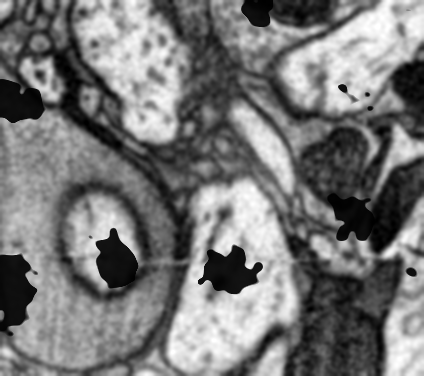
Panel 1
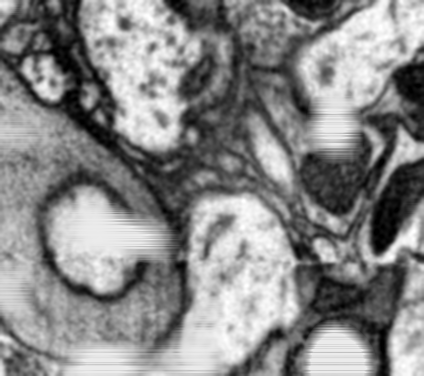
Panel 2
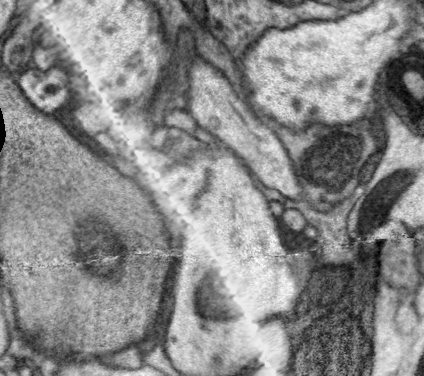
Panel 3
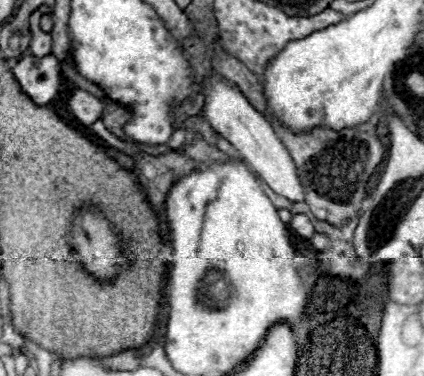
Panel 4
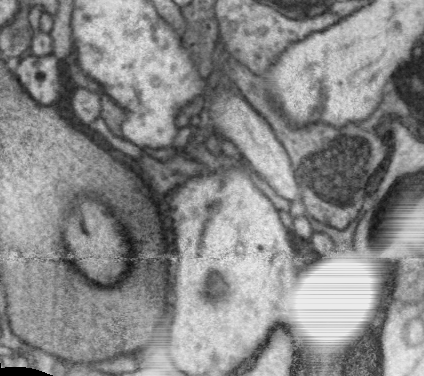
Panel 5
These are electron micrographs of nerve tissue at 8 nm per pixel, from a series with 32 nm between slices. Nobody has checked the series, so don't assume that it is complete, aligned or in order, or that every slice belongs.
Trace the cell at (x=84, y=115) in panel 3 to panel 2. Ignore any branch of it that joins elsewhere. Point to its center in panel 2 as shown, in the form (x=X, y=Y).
(x=89, y=93)

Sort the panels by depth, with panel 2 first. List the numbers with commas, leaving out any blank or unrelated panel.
2, 1, 5, 4, 3

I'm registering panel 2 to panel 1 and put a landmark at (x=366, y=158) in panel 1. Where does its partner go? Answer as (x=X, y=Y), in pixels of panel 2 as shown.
(x=369, y=161)

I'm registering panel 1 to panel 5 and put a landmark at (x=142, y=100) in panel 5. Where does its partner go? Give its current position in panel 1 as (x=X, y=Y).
(x=140, y=92)

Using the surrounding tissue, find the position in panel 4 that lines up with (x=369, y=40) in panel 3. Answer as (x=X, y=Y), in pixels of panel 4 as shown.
(x=373, y=40)

